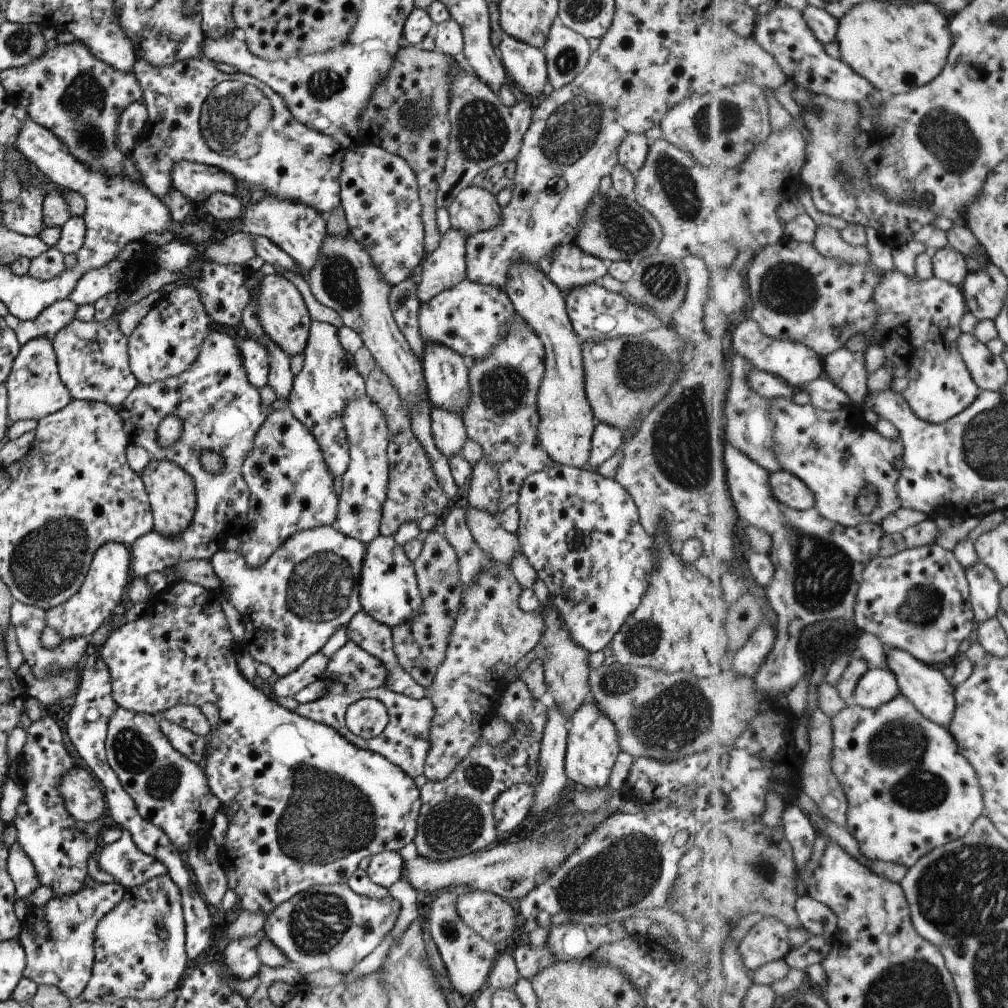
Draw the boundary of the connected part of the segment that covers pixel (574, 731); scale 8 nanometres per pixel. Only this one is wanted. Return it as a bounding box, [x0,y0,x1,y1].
[565,698,620,790]

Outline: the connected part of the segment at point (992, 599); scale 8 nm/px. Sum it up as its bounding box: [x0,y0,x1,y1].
[967,560,1005,623]

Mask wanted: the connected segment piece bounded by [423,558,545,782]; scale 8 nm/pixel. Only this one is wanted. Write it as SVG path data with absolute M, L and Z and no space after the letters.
M490 558L492 566L489 569L486 569L483 573L479 574L479 577L475 578L475 581L468 585L463 590L463 596L461 599L461 605L459 606L454 626L452 627L449 641L447 644L447 649L444 655L444 660L440 663L438 670L436 671L434 680L429 688L428 698L433 702L435 706L435 713L431 718L431 725L429 730L430 738L430 750L427 752L427 757L425 760L425 765L423 768L423 775L427 778L428 781L436 782L448 778L448 775L460 764L460 761L463 761L467 756L469 751L472 750L472 747L481 740L482 738L482 728L485 724L488 724L488 721L494 715L498 715L497 708L500 704L500 699L503 697L504 690L507 688L508 681L510 680L511 671L510 668L520 660L524 658L530 650L536 647L541 640L543 630L545 629L545 622L540 611L525 611L520 608L519 598L522 594L523 589L520 587L518 581L514 577L510 565L495 562Z

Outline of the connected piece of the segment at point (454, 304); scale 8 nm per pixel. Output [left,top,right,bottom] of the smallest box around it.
[419,278,515,363]

